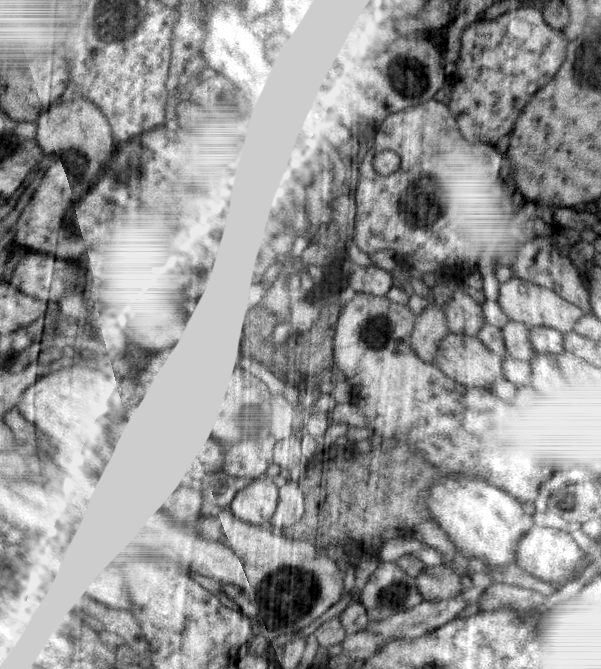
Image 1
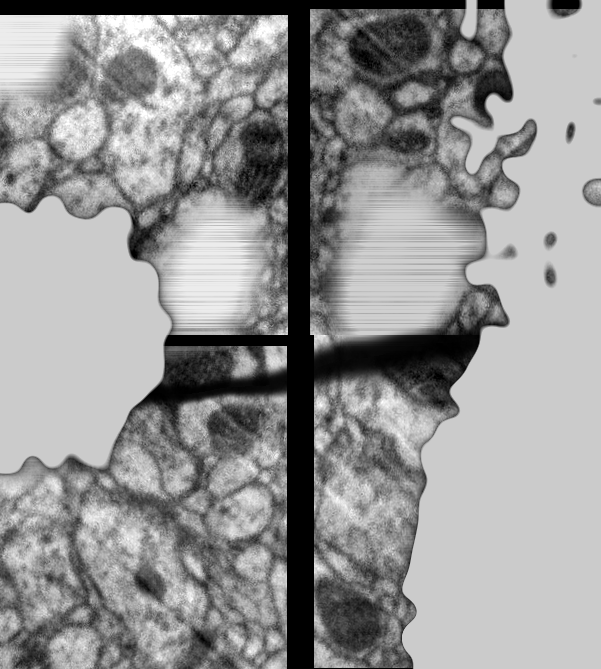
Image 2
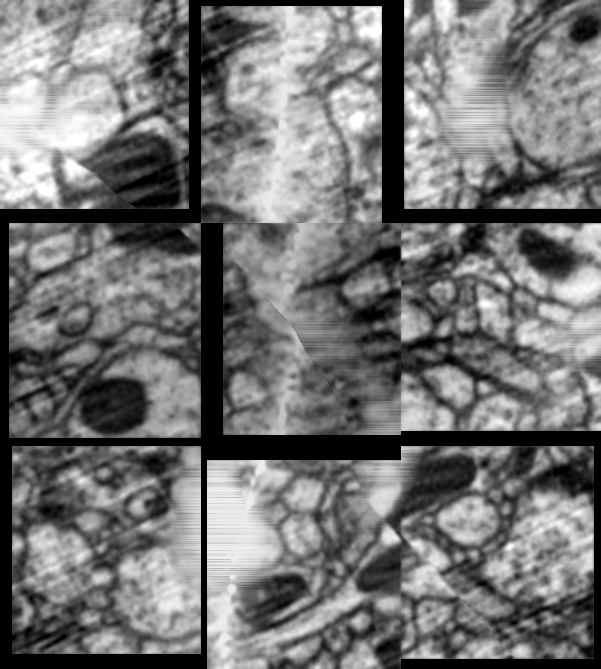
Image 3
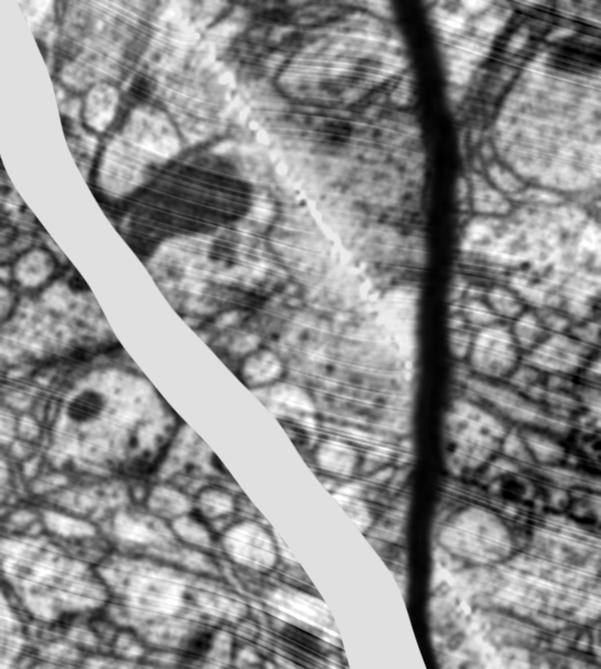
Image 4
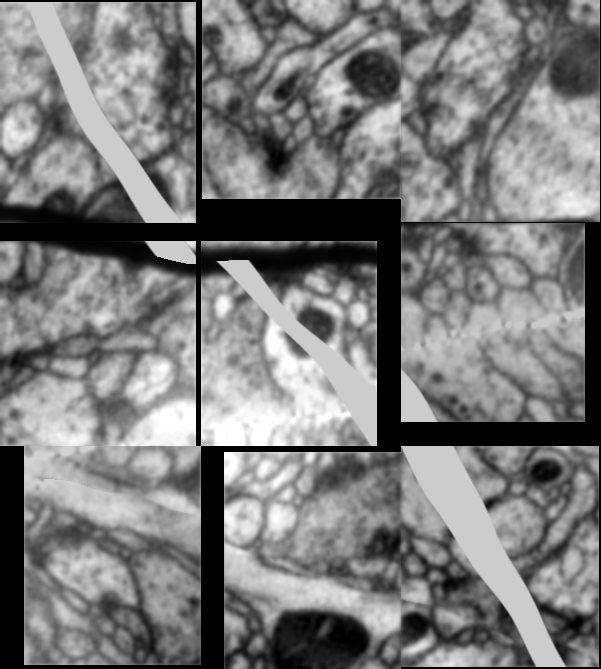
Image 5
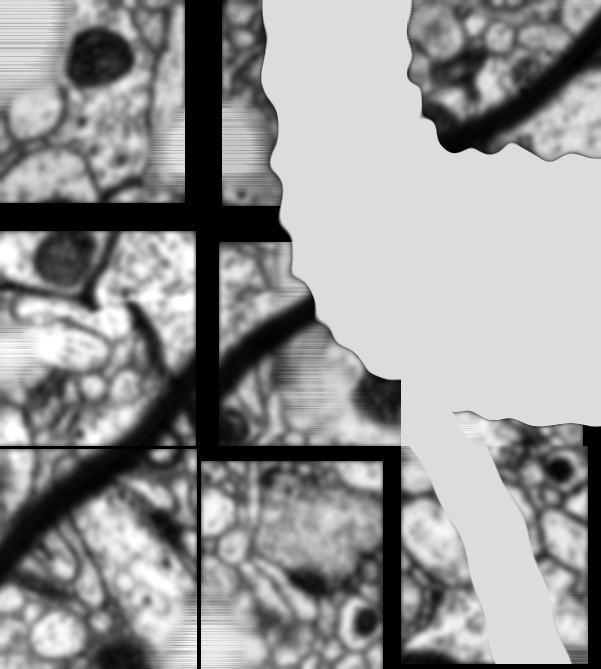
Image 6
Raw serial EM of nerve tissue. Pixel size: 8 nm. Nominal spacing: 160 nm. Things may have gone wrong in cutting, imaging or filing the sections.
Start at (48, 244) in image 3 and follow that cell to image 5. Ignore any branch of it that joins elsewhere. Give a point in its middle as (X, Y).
(3, 254)

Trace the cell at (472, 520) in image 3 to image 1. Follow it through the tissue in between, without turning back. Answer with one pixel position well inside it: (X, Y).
(547, 553)

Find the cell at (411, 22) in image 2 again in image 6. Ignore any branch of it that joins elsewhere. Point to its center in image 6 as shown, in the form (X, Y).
(436, 28)

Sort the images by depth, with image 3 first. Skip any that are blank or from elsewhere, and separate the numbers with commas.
3, 4, 5, 1, 6, 2

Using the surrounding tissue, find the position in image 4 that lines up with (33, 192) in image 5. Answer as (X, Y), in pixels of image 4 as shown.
(122, 160)

